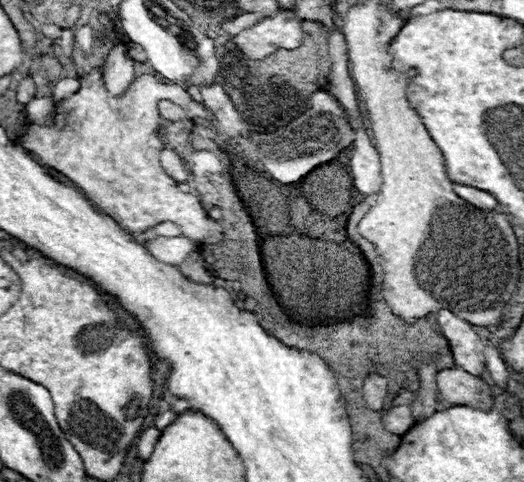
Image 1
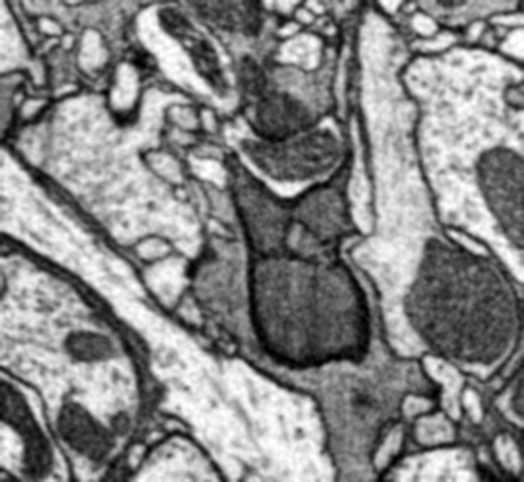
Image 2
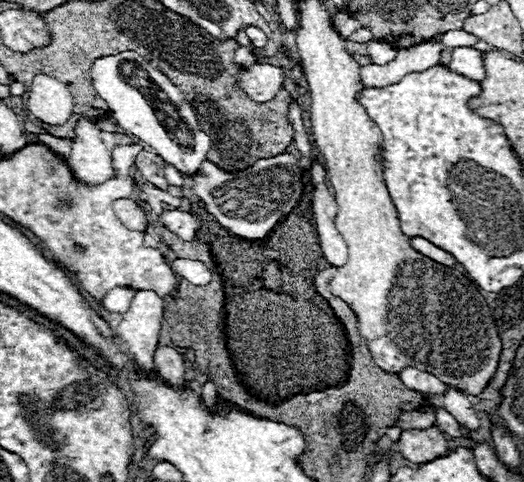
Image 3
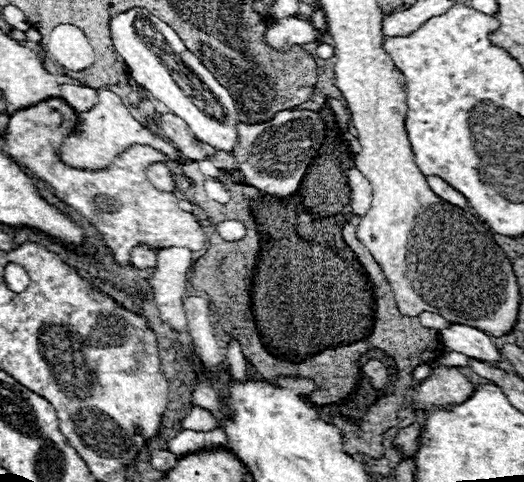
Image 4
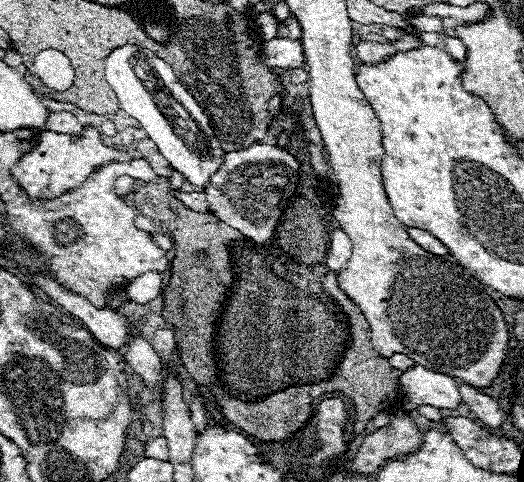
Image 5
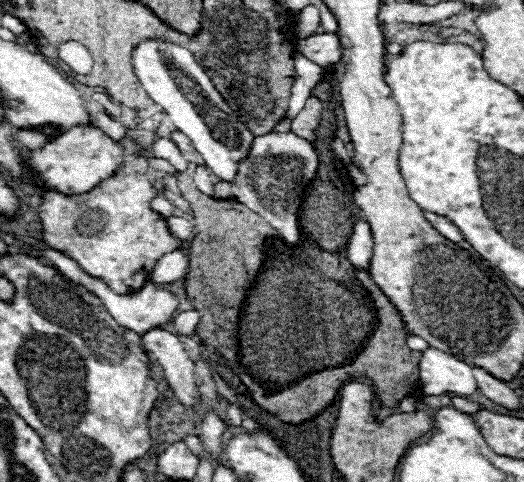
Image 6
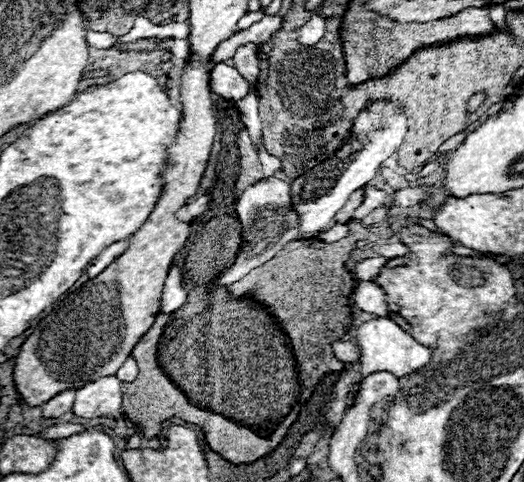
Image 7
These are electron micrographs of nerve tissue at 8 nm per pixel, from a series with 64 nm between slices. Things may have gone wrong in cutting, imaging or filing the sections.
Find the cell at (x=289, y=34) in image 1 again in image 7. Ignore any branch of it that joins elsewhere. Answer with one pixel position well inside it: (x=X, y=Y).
(x=226, y=81)

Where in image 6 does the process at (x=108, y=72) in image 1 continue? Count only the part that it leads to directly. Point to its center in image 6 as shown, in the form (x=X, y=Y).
(x=73, y=163)

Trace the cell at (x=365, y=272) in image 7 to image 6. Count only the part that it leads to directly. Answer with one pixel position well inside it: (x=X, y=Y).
(x=183, y=230)

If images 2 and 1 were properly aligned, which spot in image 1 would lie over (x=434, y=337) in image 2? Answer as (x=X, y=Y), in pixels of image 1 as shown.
(x=438, y=291)

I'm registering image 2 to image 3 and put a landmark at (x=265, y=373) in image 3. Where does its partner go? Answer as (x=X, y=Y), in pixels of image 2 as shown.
(x=283, y=343)

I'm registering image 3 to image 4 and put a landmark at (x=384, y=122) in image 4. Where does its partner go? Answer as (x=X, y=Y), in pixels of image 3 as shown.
(x=360, y=180)

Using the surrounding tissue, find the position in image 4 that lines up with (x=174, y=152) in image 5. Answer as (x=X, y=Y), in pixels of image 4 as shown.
(x=200, y=131)

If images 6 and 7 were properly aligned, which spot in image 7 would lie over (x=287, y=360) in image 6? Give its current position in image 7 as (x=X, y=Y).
(x=246, y=402)

